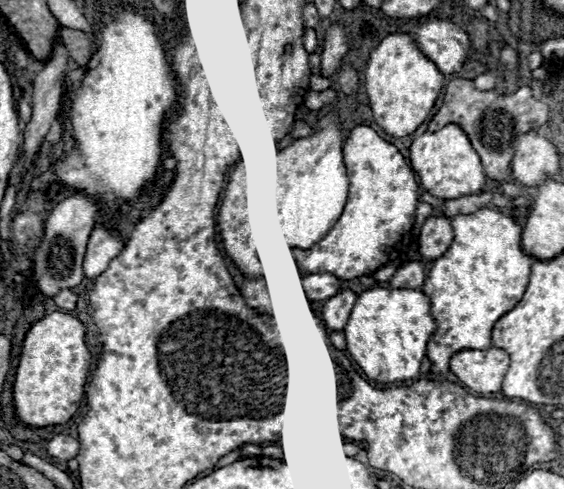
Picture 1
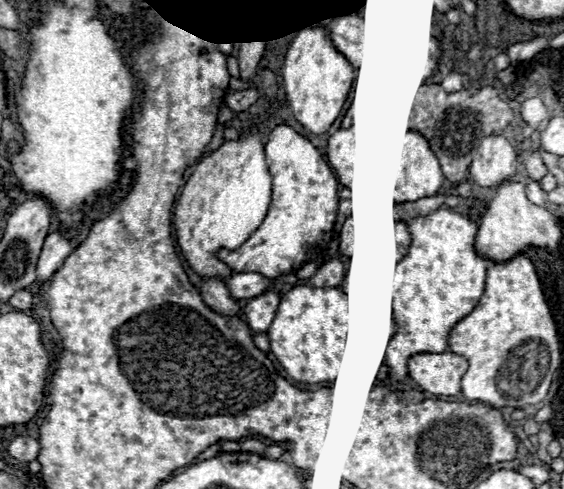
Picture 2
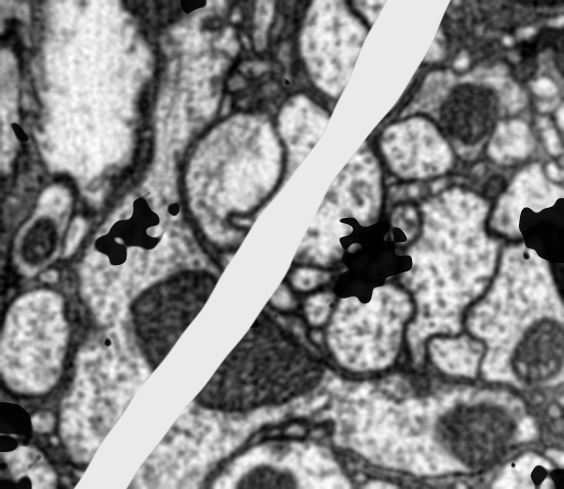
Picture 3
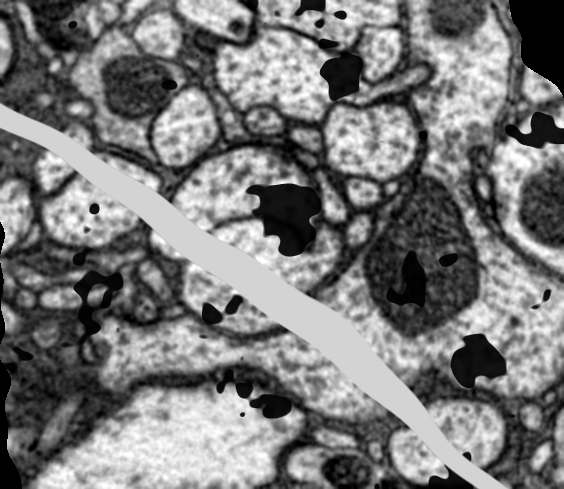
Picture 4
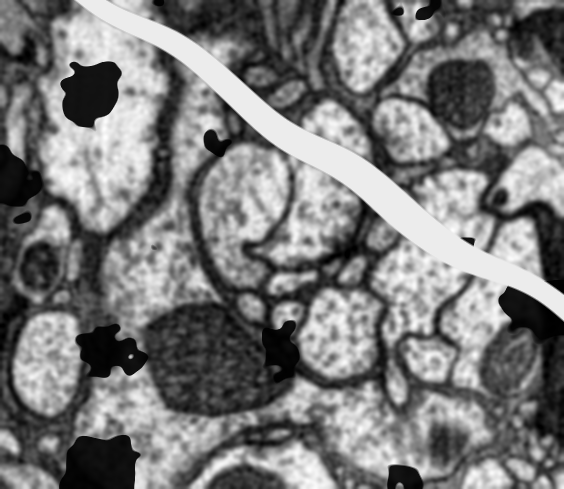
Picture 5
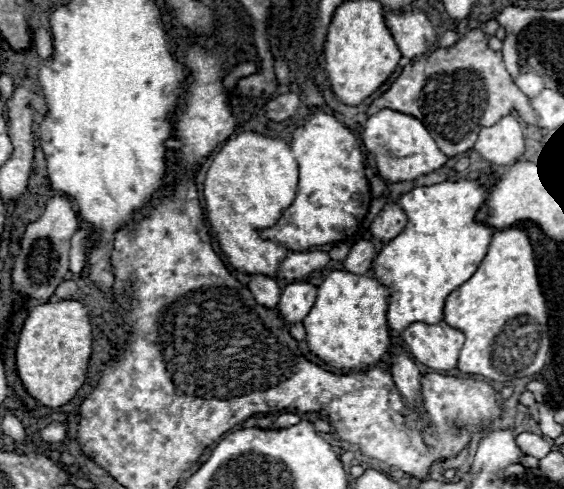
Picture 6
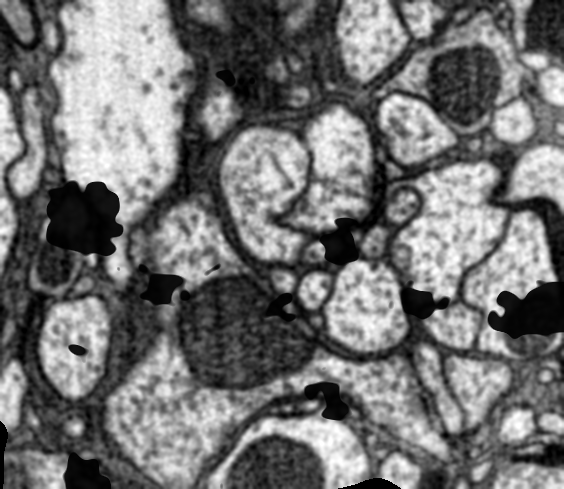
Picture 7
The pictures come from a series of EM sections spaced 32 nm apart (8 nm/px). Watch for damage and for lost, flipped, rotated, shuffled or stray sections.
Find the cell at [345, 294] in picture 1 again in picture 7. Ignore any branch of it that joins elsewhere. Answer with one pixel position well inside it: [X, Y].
[314, 287]

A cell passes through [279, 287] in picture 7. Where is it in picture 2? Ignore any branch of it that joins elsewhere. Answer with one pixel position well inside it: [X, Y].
[213, 290]

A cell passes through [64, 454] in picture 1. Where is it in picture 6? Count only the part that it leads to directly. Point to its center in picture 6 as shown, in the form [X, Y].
[54, 434]

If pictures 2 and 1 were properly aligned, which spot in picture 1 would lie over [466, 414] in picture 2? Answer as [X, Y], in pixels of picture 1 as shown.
[504, 412]

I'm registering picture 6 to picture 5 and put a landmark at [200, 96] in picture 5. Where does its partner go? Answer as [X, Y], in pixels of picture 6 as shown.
[206, 86]

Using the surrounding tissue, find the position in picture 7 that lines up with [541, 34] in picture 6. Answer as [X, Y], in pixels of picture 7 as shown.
[549, 12]

